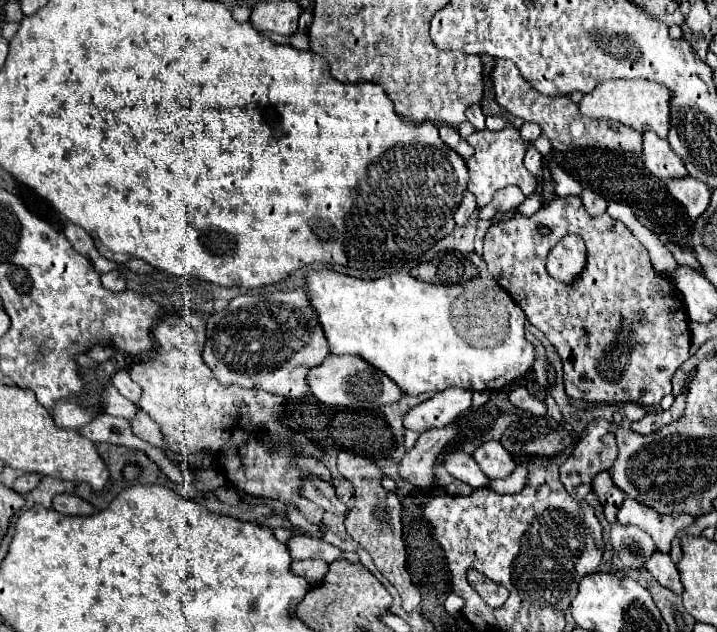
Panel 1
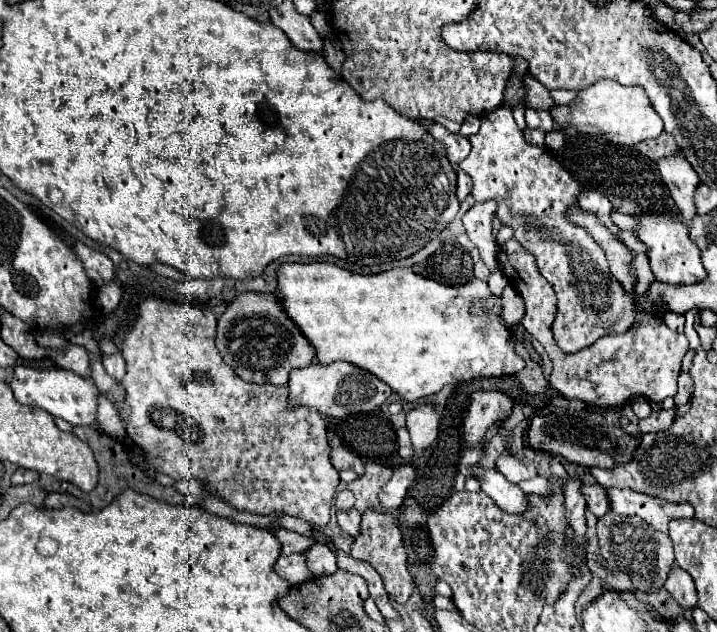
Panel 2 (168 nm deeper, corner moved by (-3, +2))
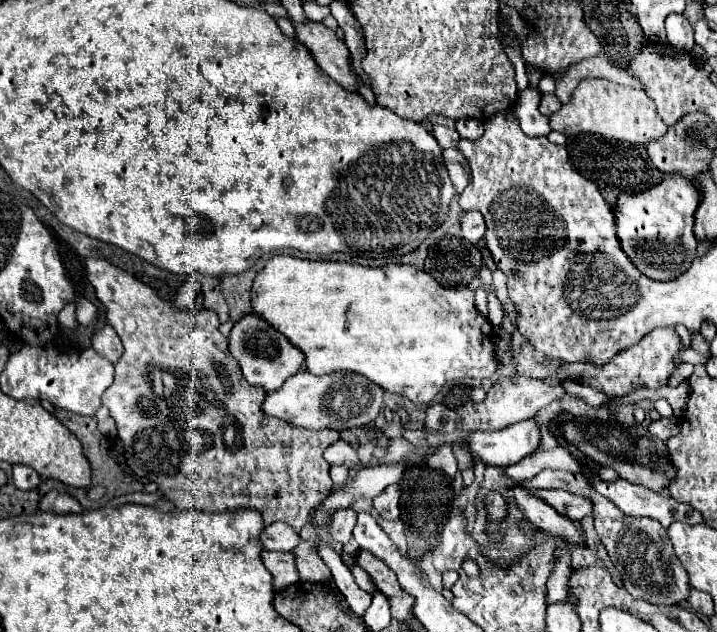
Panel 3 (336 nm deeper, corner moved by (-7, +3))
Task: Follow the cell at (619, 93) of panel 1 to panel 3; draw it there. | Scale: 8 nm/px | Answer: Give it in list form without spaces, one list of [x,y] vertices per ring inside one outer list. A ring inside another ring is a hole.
[[[586,79],[572,93],[570,103],[566,103],[558,113],[550,115],[550,127],[564,135],[576,133],[598,133],[604,139],[628,141],[628,143],[648,143],[662,137],[668,127],[656,113],[654,102],[642,89],[634,89],[628,97],[628,87],[622,87],[608,79]]]

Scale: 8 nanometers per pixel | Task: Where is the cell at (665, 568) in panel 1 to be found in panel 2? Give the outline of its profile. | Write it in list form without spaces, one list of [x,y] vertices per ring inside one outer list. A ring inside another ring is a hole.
[[[674,566],[674,572],[670,572],[670,580],[666,580],[664,588],[672,594],[672,598],[682,606],[682,608],[696,608],[698,606],[698,596],[692,578],[682,570]]]

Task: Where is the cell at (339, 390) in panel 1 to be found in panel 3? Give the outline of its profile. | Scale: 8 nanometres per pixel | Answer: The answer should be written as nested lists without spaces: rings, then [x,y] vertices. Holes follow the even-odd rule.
[[[300,369],[296,375],[288,377],[278,391],[268,393],[262,409],[268,415],[274,415],[290,425],[304,429],[350,429],[368,425],[378,417],[382,405],[384,389],[366,379],[364,375],[352,371],[336,371],[330,375],[316,377],[306,369]]]

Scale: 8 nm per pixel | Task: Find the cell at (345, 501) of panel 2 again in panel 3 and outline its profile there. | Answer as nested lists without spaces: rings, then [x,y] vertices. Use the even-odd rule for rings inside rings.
[[[352,507],[336,511],[334,513],[334,521],[332,521],[334,539],[340,541],[340,543],[348,543],[348,539],[352,537],[354,525],[356,525],[356,511]]]

